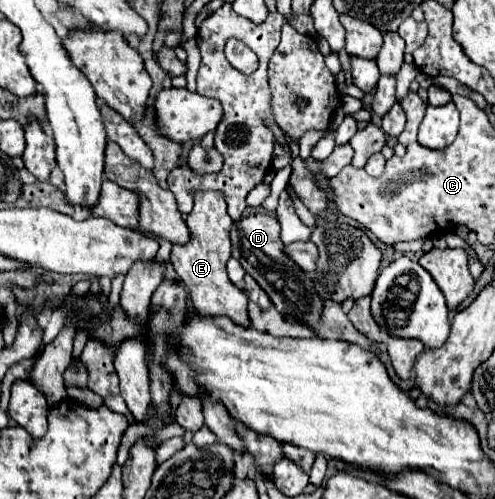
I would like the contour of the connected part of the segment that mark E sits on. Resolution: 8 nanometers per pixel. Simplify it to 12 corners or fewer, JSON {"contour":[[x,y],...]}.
{"contour":[[193,192],[171,264],[201,316],[249,326],[223,192]]}

